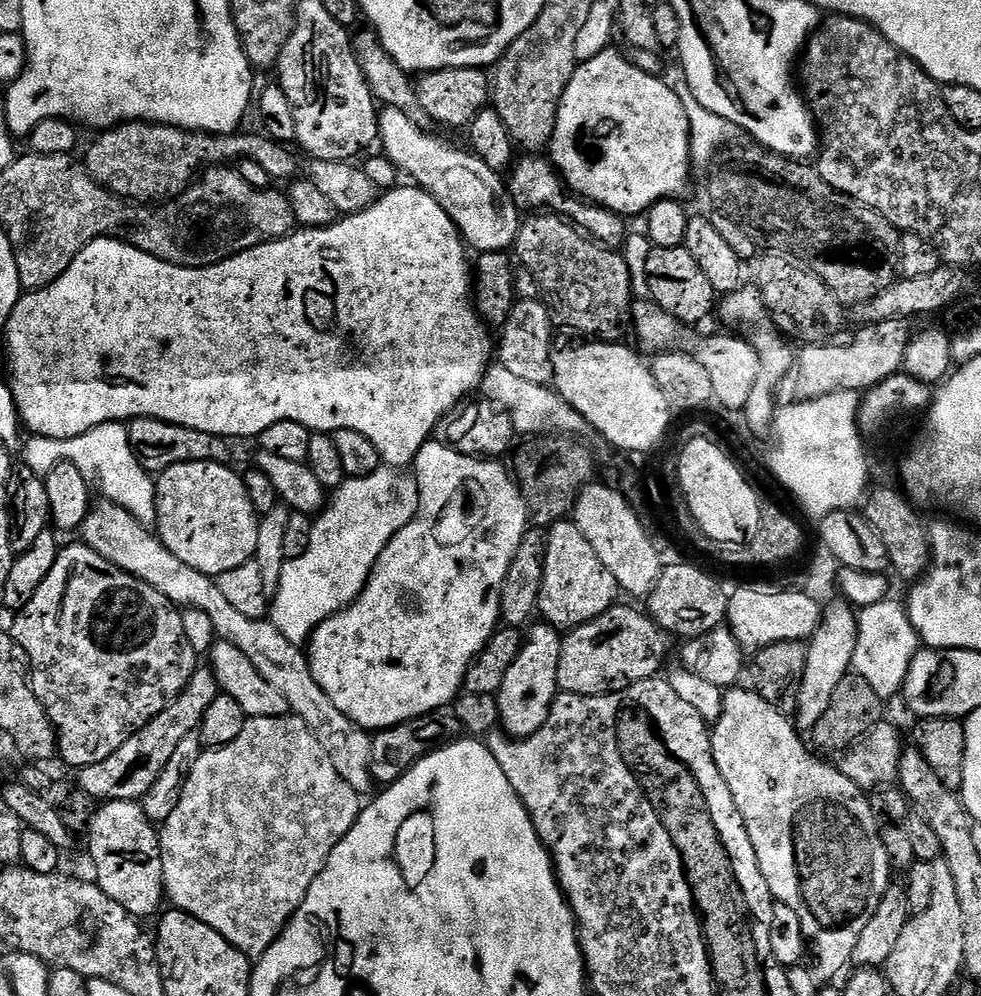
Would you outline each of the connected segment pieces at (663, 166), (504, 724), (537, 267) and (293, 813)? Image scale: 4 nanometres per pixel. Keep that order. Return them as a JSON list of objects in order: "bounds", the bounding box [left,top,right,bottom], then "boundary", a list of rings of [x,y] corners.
[{"bounds":[550,47,694,218],"boundary":[[[608,47],[605,52],[598,54],[598,58],[583,61],[570,78],[570,86],[566,86],[566,94],[562,94],[562,102],[558,106],[558,118],[554,126],[554,134],[550,145],[550,159],[556,165],[556,171],[564,177],[564,183],[572,189],[575,195],[593,203],[609,208],[612,212],[619,212],[625,218],[635,218],[647,213],[652,205],[660,200],[679,197],[679,192],[688,188],[688,175],[694,169],[692,158],[692,139],[690,138],[690,122],[686,118],[686,110],[678,98],[675,87],[667,84],[666,79],[651,76],[632,66],[624,54],[615,52],[615,47]]]},{"bounds":[495,623,562,740],"boundary":[[[536,623],[527,629],[518,658],[514,658],[514,666],[506,670],[506,678],[502,678],[502,686],[495,695],[500,711],[499,727],[513,740],[525,740],[530,734],[542,730],[542,722],[550,718],[552,704],[558,695],[556,683],[562,636],[552,625]]]},{"bounds":[518,212,634,342],"boundary":[[[546,212],[535,217],[533,224],[521,223],[518,237],[520,248],[519,263],[536,275],[540,283],[542,299],[552,314],[553,325],[573,328],[576,332],[585,332],[585,337],[595,338],[600,342],[616,342],[624,332],[624,323],[630,320],[634,303],[632,296],[632,272],[626,261],[620,257],[619,251],[603,248],[596,241],[584,235],[579,228],[569,220],[564,220],[552,212]]]},{"bounds":[159,714,362,958],"boundary":[[[291,714],[278,718],[250,718],[242,726],[242,734],[238,734],[238,738],[230,742],[230,746],[204,750],[197,755],[194,770],[190,770],[182,794],[178,798],[178,806],[174,806],[174,814],[170,814],[170,818],[166,818],[166,822],[159,829],[164,891],[170,904],[172,900],[171,907],[198,918],[198,922],[206,922],[206,926],[218,930],[218,934],[222,934],[222,938],[226,938],[226,942],[230,942],[242,954],[250,958],[266,955],[285,926],[292,921],[292,915],[296,913],[298,906],[302,906],[314,878],[322,874],[334,846],[338,846],[338,842],[342,842],[346,834],[350,834],[362,811],[360,800],[361,793],[354,791],[338,774],[338,770],[334,770],[330,754],[322,750],[318,738],[314,738],[310,726],[306,726],[302,718]]]}]

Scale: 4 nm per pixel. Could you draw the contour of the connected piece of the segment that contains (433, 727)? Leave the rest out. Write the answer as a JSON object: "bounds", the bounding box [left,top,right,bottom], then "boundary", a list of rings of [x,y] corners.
{"bounds":[370,710,464,786],"boundary":[[[452,710],[431,712],[402,722],[393,728],[382,728],[372,736],[372,749],[370,750],[372,779],[380,786],[398,782],[398,778],[405,776],[419,760],[426,758],[432,752],[437,752],[440,748],[455,744],[464,735],[462,722]]]}

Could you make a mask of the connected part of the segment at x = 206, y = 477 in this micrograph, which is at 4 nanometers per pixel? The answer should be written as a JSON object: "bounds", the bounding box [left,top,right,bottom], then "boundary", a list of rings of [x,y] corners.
{"bounds":[154,462,260,578],"boundary":[[[186,462],[159,473],[154,528],[170,554],[182,558],[186,566],[213,578],[242,566],[255,557],[259,525],[260,516],[251,504],[244,477],[232,466]]]}

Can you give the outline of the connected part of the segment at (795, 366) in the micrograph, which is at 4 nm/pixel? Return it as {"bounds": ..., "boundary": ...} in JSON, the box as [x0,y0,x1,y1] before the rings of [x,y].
{"bounds":[779,320,913,404],"boundary":[[[887,320],[877,324],[865,324],[859,330],[861,332],[849,344],[829,342],[801,347],[801,352],[795,353],[786,378],[782,378],[780,383],[779,403],[801,404],[835,392],[863,394],[886,378],[897,375],[904,366],[906,346],[912,341],[913,329],[909,321]]]}

